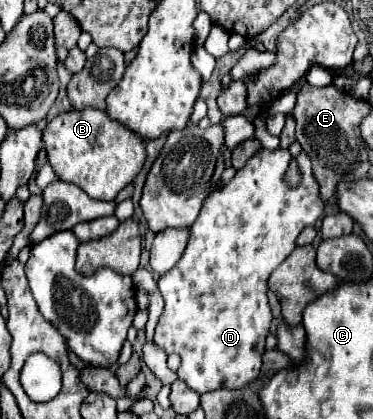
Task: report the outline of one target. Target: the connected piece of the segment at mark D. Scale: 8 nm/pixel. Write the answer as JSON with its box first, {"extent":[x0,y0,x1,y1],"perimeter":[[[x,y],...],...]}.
{"extent":[154,147,324,395],"perimeter":[[[280,147],[274,151],[260,149],[254,157],[250,157],[250,161],[236,171],[232,181],[220,185],[204,201],[180,261],[158,279],[158,287],[164,297],[164,311],[158,319],[154,341],[166,353],[178,353],[182,357],[178,379],[188,383],[188,387],[200,395],[222,387],[240,389],[258,377],[262,367],[264,339],[272,321],[272,311],[266,297],[268,277],[296,249],[298,233],[324,217],[324,203],[312,177],[310,157],[304,151],[296,157],[300,171],[300,183],[296,187],[290,187],[284,181],[290,161],[292,157],[288,149]]]}

